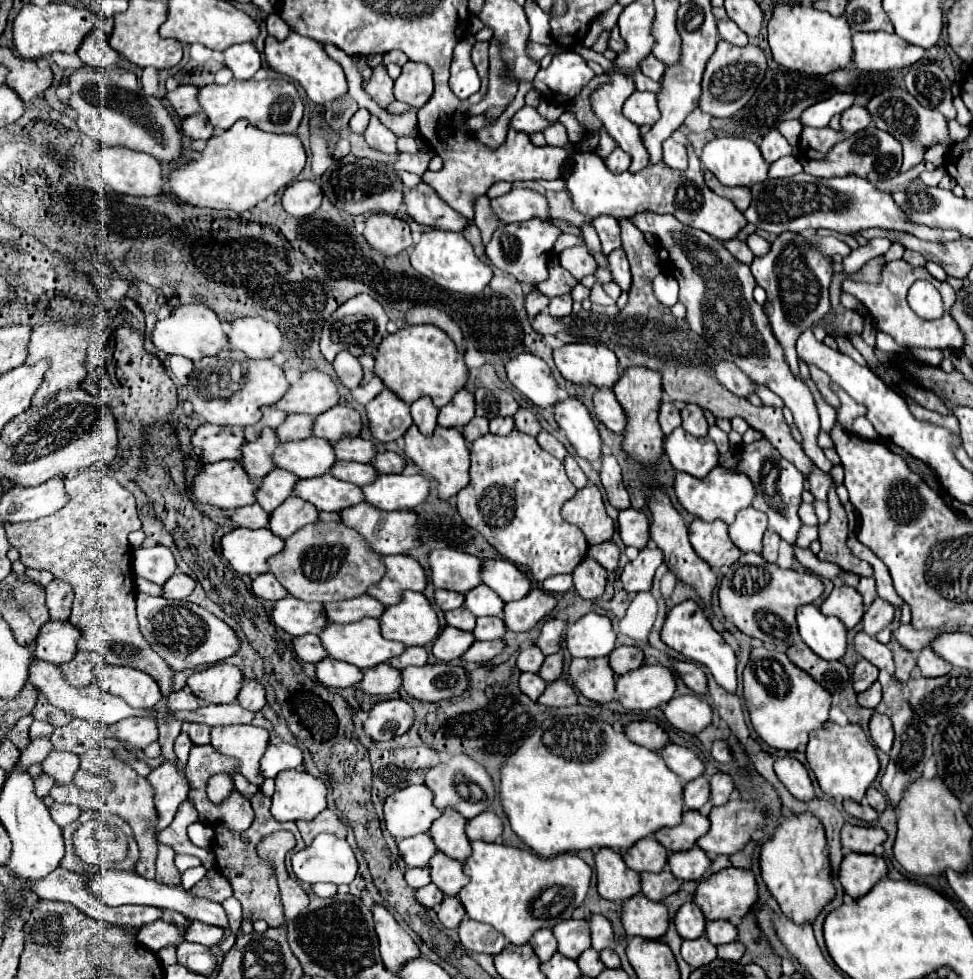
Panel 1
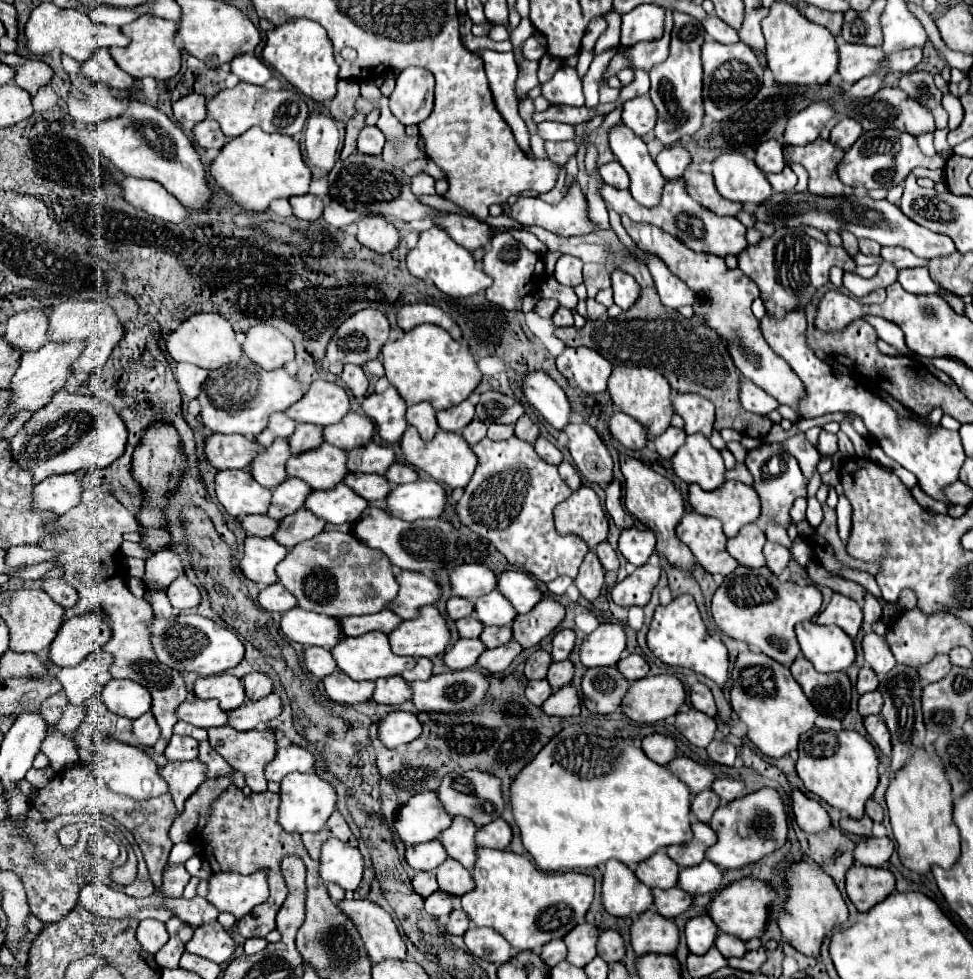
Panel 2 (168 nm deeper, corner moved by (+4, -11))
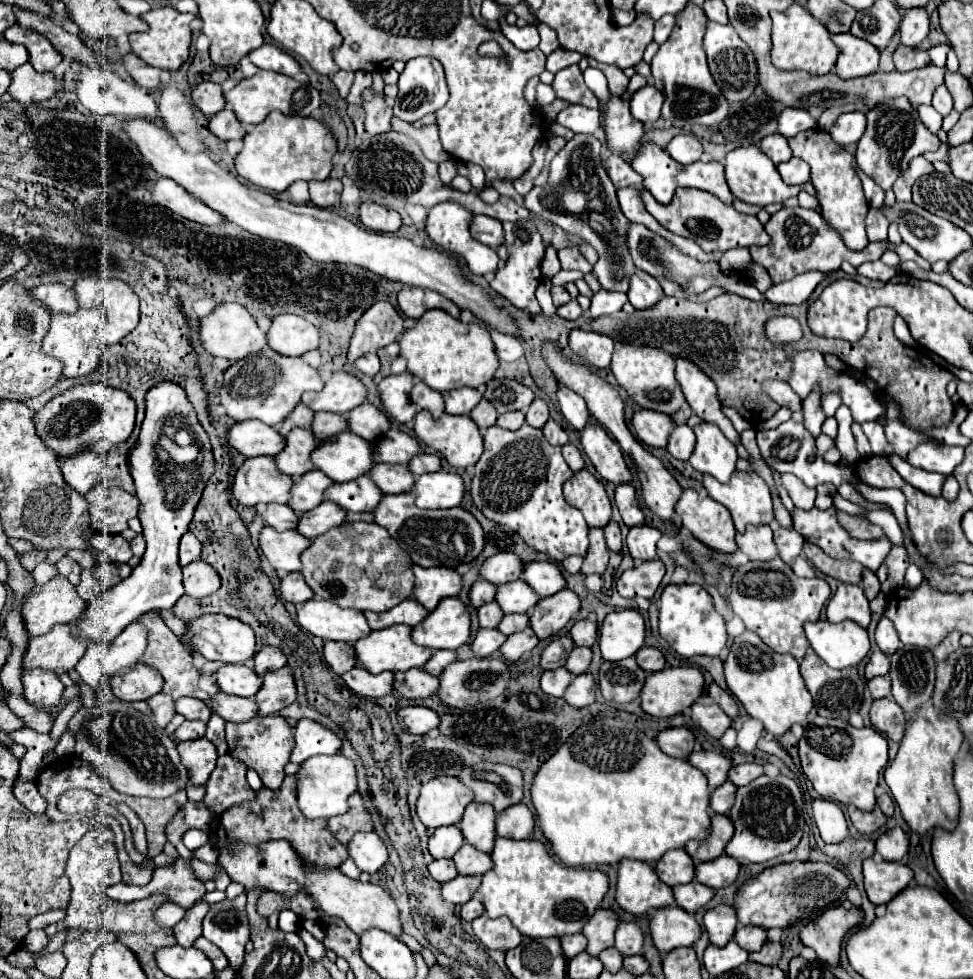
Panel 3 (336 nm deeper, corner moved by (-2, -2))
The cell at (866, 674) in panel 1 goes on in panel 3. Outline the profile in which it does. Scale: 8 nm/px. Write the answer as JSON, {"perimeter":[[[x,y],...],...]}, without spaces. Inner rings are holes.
{"perimeter":[[[874,650],[868,664],[866,664],[866,678],[874,678],[874,676],[882,676],[882,674],[888,674],[890,670],[890,662],[888,662],[888,656],[884,656],[884,652],[880,650]]]}

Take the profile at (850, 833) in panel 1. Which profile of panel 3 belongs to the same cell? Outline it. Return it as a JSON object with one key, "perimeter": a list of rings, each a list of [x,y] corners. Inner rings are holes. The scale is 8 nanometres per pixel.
{"perimeter":[[[898,826],[892,830],[886,830],[876,840],[876,852],[882,854],[882,858],[888,862],[900,862],[900,858],[908,854],[908,846],[910,846],[908,834],[902,832],[902,828]]]}

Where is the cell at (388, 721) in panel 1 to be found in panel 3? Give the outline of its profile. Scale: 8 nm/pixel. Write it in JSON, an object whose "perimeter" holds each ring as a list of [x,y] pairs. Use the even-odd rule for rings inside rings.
{"perimeter":[[[408,706],[398,710],[398,722],[406,732],[426,734],[440,726],[440,716],[426,706]]]}

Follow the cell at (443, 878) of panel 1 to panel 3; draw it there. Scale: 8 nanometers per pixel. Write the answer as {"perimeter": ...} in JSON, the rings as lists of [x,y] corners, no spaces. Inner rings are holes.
{"perimeter":[[[468,842],[456,852],[454,862],[456,862],[458,872],[464,874],[464,876],[484,874],[484,872],[492,870],[492,858],[490,858],[490,854],[472,848]]]}

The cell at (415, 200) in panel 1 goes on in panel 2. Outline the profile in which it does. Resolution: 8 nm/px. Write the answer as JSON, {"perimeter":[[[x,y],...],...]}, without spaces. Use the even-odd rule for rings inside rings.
{"perimeter":[[[442,211],[442,217],[438,217],[434,225],[444,229],[458,245],[466,247],[468,251],[486,247],[490,241],[490,227],[474,217],[464,217],[464,215]]]}

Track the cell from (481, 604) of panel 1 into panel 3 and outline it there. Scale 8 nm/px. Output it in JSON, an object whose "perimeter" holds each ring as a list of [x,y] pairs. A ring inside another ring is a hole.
{"perimeter":[[[522,580],[500,584],[496,592],[496,602],[504,610],[504,614],[530,612],[538,600],[540,596],[536,596],[536,592],[532,592],[532,588],[528,588],[528,584],[524,584]]]}

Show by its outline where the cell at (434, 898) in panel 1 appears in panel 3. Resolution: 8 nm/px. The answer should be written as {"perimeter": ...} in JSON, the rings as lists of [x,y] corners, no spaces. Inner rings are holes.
{"perimeter":[[[456,876],[442,886],[442,896],[450,904],[466,904],[480,888],[480,876]]]}

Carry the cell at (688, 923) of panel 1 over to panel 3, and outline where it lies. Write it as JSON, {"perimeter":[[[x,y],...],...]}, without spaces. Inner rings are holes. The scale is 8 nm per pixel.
{"perimeter":[[[720,904],[716,908],[710,908],[704,914],[704,926],[710,934],[710,942],[716,946],[726,946],[736,932],[738,926],[738,918],[734,912],[734,906],[726,906]]]}

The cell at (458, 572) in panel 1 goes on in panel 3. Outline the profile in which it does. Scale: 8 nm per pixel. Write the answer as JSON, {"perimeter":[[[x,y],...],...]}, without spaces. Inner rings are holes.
{"perimeter":[[[500,552],[482,564],[480,578],[500,586],[500,584],[518,580],[522,576],[522,572],[524,572],[524,562],[520,556],[516,556],[512,552]]]}

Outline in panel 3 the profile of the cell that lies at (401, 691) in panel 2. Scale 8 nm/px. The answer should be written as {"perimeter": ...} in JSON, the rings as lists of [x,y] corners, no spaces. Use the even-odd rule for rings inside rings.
{"perimeter":[[[410,668],[408,672],[396,672],[394,692],[412,700],[426,700],[436,694],[438,684],[436,676],[422,672],[422,668]]]}

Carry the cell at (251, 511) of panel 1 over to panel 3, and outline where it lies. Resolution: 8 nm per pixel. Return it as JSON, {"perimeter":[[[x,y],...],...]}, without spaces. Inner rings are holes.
{"perimeter":[[[266,504],[260,510],[264,522],[276,530],[290,530],[298,524],[298,514],[286,504]]]}

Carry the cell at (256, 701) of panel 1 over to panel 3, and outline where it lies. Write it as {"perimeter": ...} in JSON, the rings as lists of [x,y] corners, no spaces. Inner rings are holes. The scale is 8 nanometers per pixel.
{"perimeter":[[[264,646],[256,656],[254,656],[254,668],[256,668],[256,672],[260,674],[260,676],[264,676],[266,672],[272,672],[272,670],[278,670],[278,668],[282,668],[286,662],[288,662],[288,658],[286,658],[286,654],[280,650],[280,648],[276,648],[276,646]]]}

